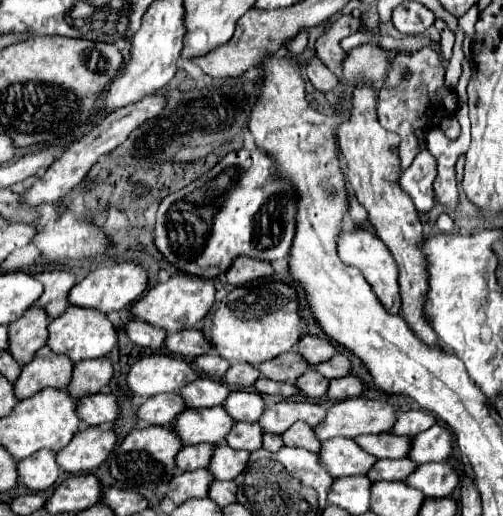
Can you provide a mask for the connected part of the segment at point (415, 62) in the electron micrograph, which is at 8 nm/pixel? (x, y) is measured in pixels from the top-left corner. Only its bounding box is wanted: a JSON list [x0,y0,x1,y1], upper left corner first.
[377,51,445,171]

